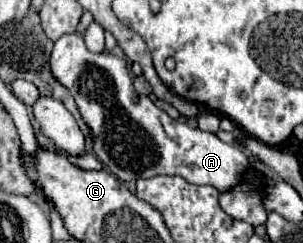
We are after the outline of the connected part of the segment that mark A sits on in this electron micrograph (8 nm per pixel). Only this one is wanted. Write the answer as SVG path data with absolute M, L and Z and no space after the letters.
M79 33L55 41L49 65L53 77L71 91L81 117L91 127L97 159L119 181L179 175L193 185L211 185L225 193L239 185L251 169L253 159L241 147L171 119L147 95L135 93L127 63L107 51L91 53Z

